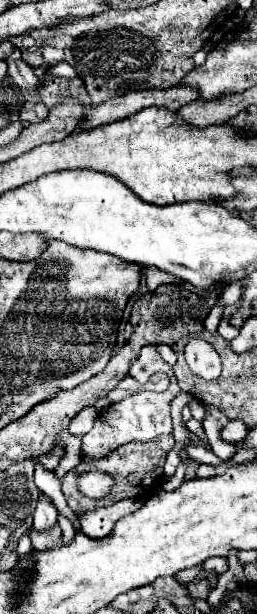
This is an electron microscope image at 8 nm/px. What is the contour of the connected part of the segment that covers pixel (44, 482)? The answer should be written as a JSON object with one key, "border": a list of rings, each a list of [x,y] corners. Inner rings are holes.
{"border":[[[36,463],[36,473],[34,473],[34,483],[36,487],[46,493],[48,497],[52,497],[52,503],[58,507],[60,513],[64,513],[74,525],[76,525],[76,515],[72,513],[72,509],[68,507],[64,495],[62,495],[62,489],[60,489],[60,481],[54,477],[54,473],[48,473],[40,463]]]}

